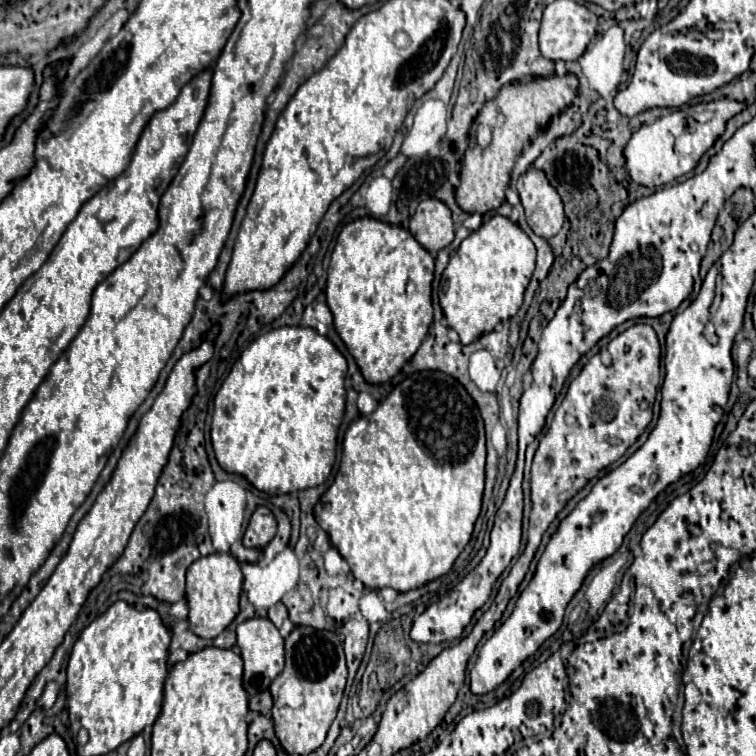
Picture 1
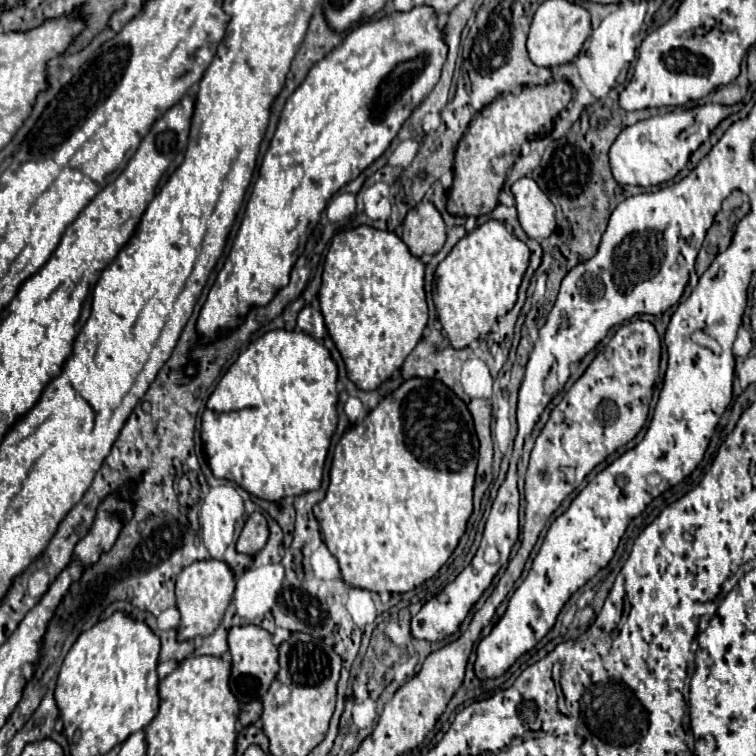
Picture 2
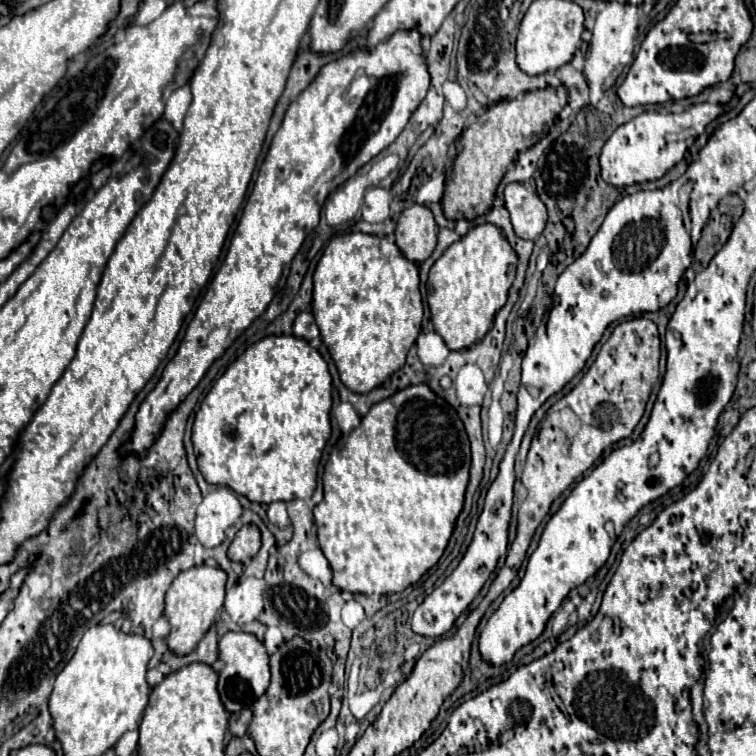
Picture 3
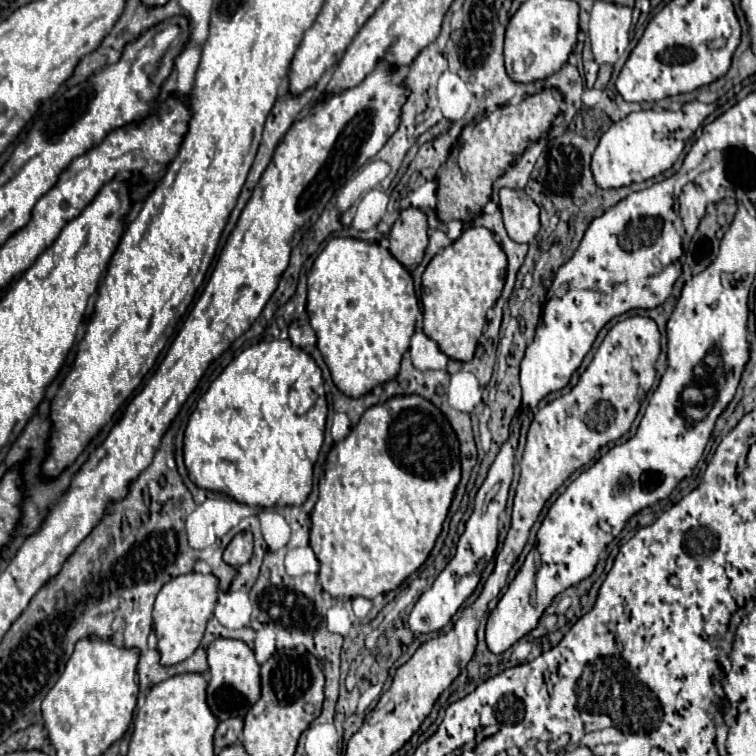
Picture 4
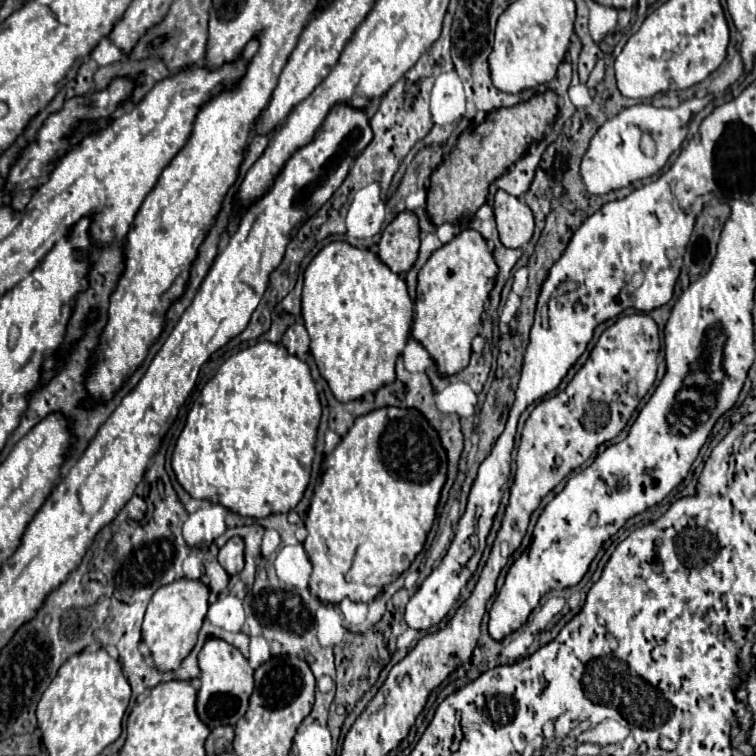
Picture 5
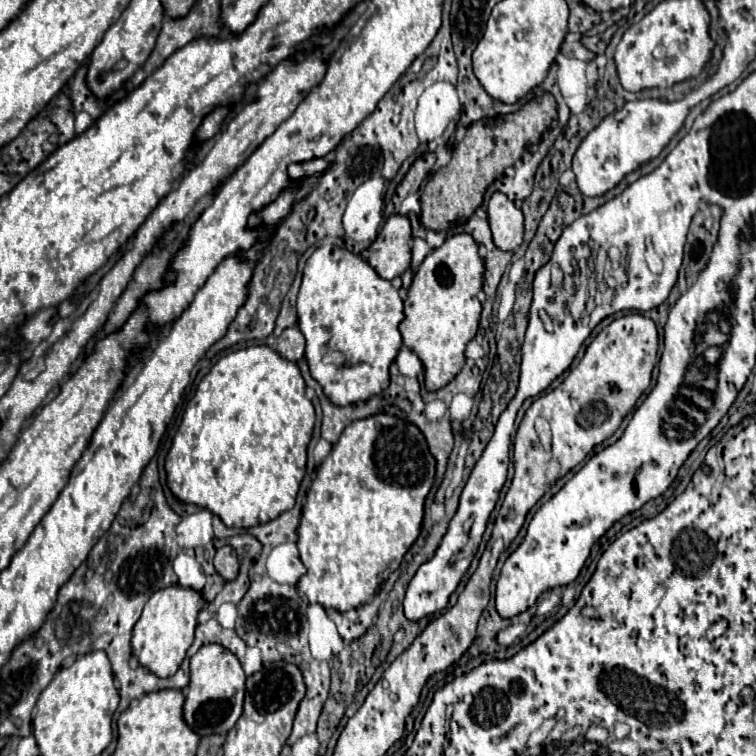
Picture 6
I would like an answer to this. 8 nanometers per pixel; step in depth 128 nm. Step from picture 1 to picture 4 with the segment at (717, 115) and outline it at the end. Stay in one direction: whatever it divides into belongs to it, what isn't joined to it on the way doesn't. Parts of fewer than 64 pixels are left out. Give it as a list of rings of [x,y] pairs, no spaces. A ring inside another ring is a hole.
[[[694,100],[694,102],[686,102],[676,112],[640,110],[640,112],[632,112],[626,118],[614,122],[602,134],[592,154],[590,170],[592,170],[594,182],[600,188],[622,188],[632,182],[644,182],[648,178],[654,178],[666,172],[668,168],[672,168],[672,164],[682,154],[686,140],[692,138],[696,128],[702,124],[702,120],[712,110],[716,109],[716,106],[716,103],[707,104]]]

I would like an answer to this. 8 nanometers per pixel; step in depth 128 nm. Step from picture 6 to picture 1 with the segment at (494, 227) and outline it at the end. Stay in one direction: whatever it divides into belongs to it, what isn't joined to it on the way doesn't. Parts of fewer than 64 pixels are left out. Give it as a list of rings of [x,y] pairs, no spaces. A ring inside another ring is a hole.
[[[530,168],[518,178],[518,194],[526,212],[526,222],[536,236],[552,238],[564,224],[564,204],[548,184],[544,172]]]

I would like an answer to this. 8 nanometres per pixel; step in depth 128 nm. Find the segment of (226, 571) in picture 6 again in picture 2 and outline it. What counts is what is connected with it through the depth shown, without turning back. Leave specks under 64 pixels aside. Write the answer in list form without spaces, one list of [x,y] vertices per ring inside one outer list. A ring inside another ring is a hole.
[[[254,512],[246,520],[246,524],[244,524],[244,528],[242,528],[240,536],[238,536],[236,550],[240,554],[256,556],[264,548],[266,540],[268,540],[268,524],[266,524],[266,518],[260,512]]]

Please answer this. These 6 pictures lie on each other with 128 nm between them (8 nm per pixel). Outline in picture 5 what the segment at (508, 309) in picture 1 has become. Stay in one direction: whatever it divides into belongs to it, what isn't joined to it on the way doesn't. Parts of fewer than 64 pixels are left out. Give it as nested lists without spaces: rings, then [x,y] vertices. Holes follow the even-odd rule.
[[[476,230],[460,232],[448,244],[438,248],[422,266],[416,288],[420,298],[414,302],[416,318],[410,332],[412,338],[428,350],[440,376],[452,376],[468,366],[472,354],[470,344],[480,332],[480,314],[484,312],[484,300],[494,288],[496,274],[496,260],[492,258],[482,234]]]

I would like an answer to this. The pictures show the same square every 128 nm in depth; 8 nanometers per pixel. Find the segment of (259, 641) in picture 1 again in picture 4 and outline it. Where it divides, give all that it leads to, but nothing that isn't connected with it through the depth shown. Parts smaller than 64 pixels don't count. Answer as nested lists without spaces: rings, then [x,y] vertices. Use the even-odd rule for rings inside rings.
[[[218,638],[208,646],[208,670],[210,680],[206,688],[206,702],[210,712],[222,722],[234,716],[244,718],[250,706],[260,698],[260,666],[254,658],[254,652],[240,644],[240,640]]]

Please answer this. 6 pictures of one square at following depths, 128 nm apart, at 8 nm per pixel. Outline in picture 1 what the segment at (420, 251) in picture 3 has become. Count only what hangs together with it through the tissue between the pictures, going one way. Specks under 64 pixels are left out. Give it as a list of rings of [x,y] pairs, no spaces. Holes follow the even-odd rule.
[[[428,198],[418,204],[414,218],[410,218],[408,230],[418,244],[432,254],[446,248],[454,240],[452,214],[448,206],[436,198]]]

